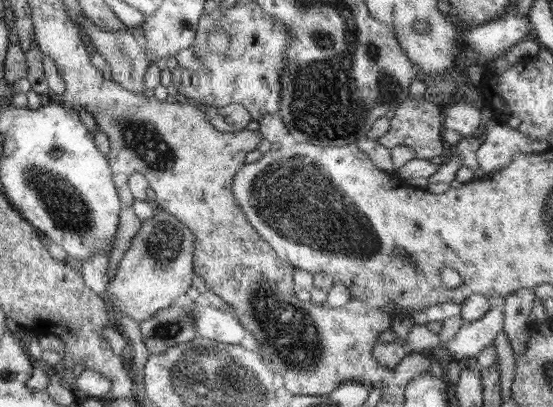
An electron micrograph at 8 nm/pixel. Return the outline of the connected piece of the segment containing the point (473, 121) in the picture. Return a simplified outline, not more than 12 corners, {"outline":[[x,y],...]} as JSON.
{"outline":[[459,100],[443,107],[443,128],[470,138],[481,111]]}

